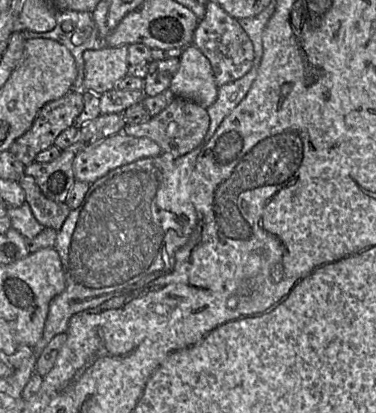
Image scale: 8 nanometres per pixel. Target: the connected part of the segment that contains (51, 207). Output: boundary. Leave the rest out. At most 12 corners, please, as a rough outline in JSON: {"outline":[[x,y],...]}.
{"outline":[[31,176],[18,183],[37,221],[59,231],[71,209],[46,198]]}

